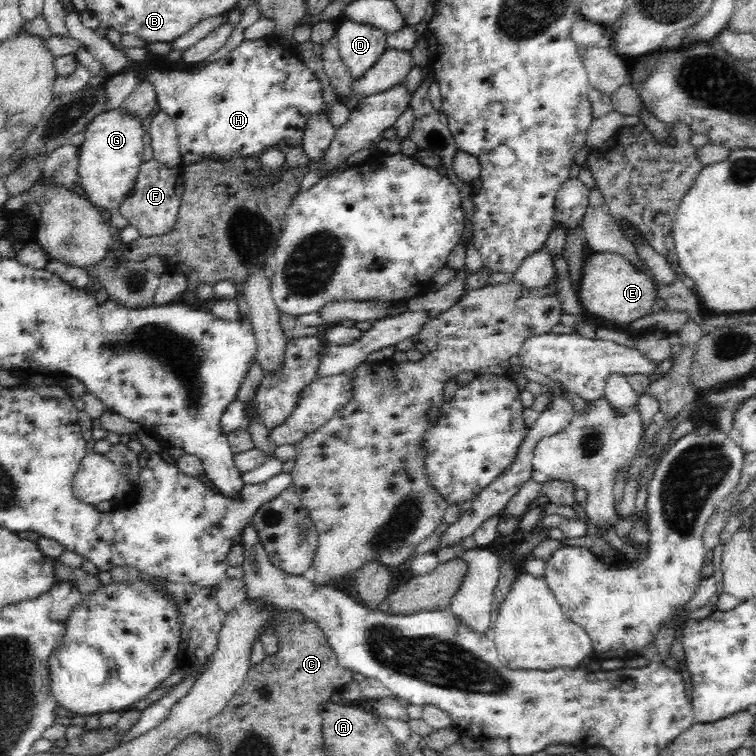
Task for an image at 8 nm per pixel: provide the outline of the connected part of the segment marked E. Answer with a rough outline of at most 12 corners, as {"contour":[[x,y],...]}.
{"contour":[[620,253],[584,261],[585,314],[603,326],[655,310],[650,273]]}

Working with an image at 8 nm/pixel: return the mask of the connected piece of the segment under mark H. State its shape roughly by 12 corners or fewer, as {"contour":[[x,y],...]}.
{"contour":[[67,12],[109,76],[138,69],[182,168],[302,144],[322,87],[274,34],[165,72]]}

